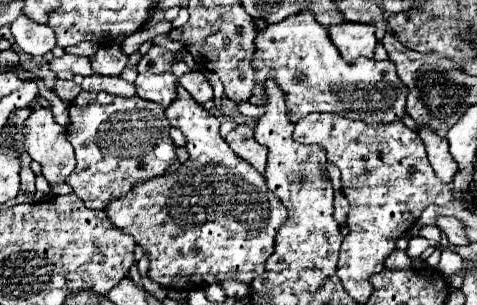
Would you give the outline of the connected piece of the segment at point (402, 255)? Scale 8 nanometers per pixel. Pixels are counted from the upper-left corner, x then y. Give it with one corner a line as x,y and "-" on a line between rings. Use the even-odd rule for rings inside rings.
397,249
386,258
384,266
390,270
410,270
413,268
411,259
406,251

